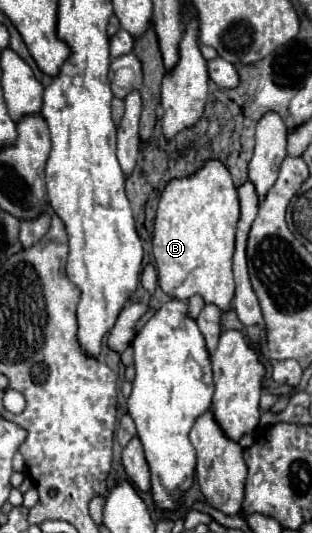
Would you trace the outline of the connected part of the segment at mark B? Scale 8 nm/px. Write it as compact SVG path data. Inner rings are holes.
M219 160L205 162L193 176L171 180L159 200L153 234L159 288L177 300L187 300L199 294L205 304L215 304L221 312L229 312L235 294L231 260L235 254L237 222L237 188L229 170Z

